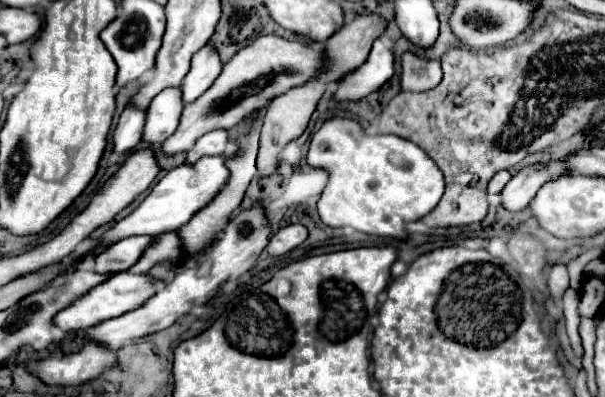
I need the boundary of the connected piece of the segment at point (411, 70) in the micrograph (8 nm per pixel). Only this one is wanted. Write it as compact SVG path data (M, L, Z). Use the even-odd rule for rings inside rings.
M406 52L402 56L402 90L432 90L442 80L440 60L428 60L414 52Z

